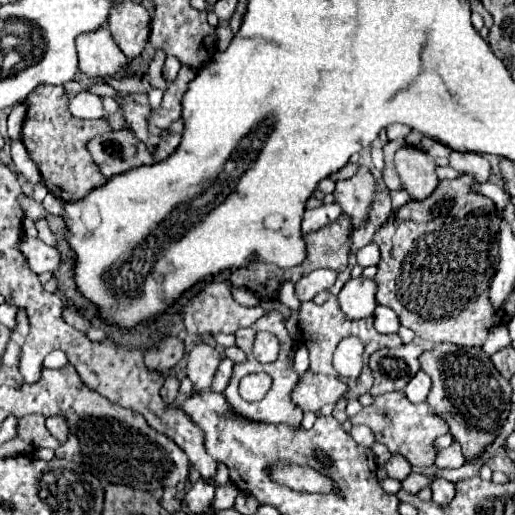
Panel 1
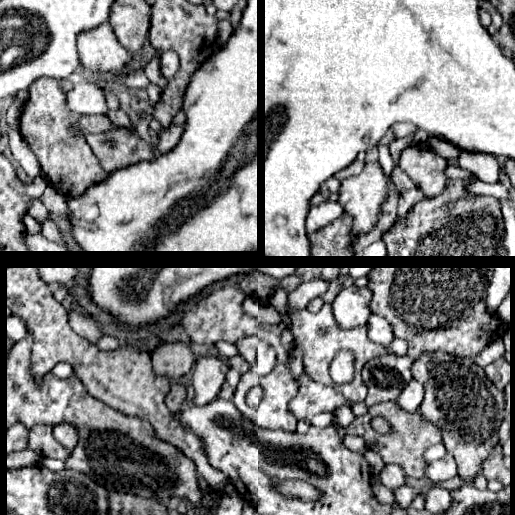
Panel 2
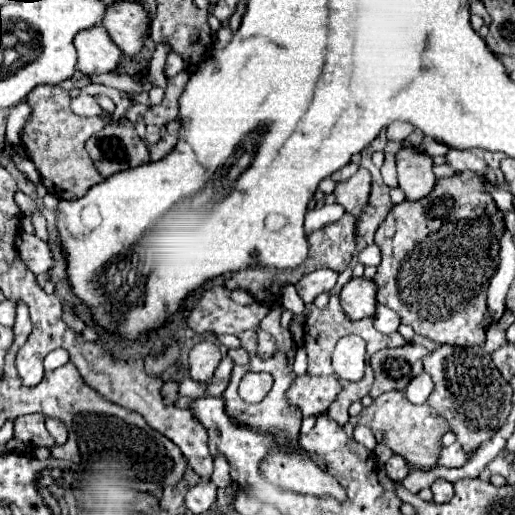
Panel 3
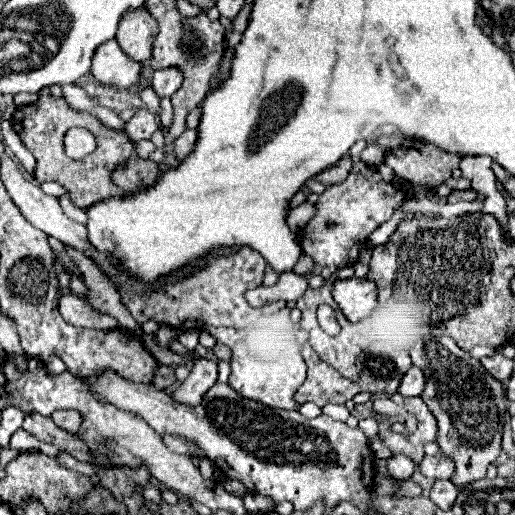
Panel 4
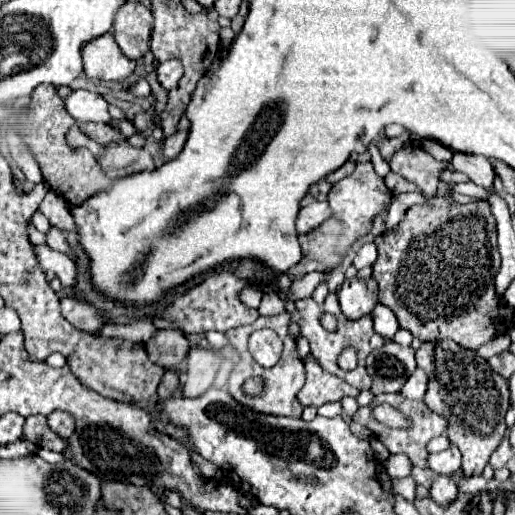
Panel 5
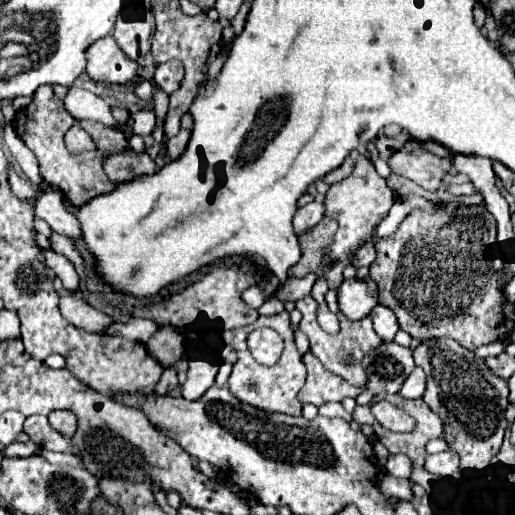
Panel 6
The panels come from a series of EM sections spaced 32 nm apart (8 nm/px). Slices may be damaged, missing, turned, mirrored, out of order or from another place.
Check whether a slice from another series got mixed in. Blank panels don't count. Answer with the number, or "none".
none

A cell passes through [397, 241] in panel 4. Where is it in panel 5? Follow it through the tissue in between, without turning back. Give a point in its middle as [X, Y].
[449, 292]

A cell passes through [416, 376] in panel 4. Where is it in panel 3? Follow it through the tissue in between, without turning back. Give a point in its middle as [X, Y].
[419, 390]

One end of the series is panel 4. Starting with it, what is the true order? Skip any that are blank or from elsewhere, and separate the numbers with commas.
4, 6, 5, 2, 1, 3

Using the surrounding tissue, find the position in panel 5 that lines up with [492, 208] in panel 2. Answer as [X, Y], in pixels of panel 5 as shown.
[485, 210]

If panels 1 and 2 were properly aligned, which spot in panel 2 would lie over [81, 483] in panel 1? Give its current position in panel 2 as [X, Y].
[88, 493]

